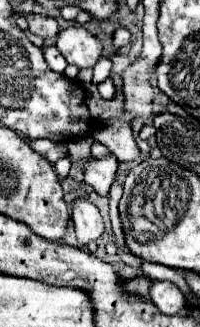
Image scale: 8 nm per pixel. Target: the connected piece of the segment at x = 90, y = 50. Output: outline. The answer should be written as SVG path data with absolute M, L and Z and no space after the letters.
M67 27L57 35L57 49L67 59L67 63L83 67L93 67L101 57L101 41L83 27Z

